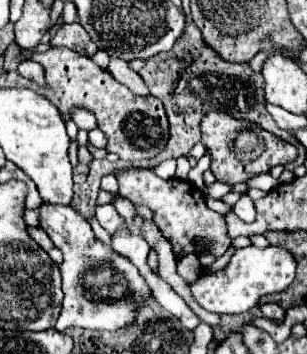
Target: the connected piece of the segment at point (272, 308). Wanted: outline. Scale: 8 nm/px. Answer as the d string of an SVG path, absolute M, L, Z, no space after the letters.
M263 303L263 305L259 305L259 309L261 309L261 313L263 313L263 317L267 317L267 319L271 319L271 321L283 321L283 317L285 317L285 309L281 309L277 303Z

